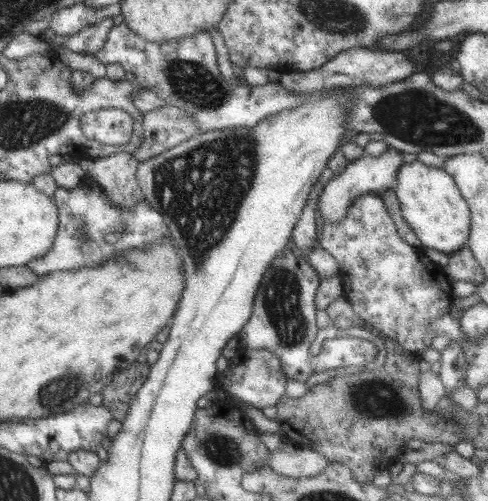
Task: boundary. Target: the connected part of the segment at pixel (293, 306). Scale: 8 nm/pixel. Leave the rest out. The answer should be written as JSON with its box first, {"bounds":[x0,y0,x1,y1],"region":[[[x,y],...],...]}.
{"bounds":[237,250,376,382],"region":[[[284,250],[267,267],[255,293],[248,322],[240,329],[237,340],[246,349],[266,351],[280,360],[286,380],[306,382],[312,372],[342,367],[362,367],[370,363],[376,353],[373,340],[356,337],[331,338],[318,355],[308,354],[308,347],[317,335],[314,296],[320,277],[304,258]]]}

